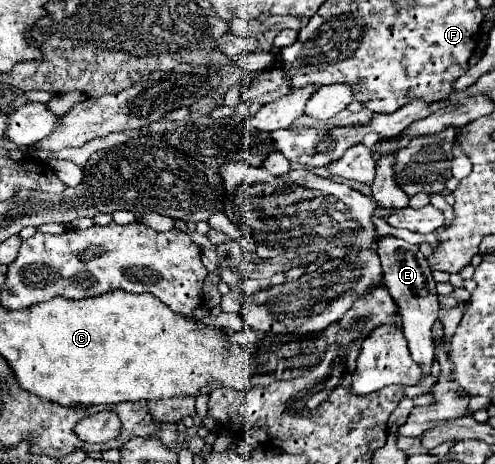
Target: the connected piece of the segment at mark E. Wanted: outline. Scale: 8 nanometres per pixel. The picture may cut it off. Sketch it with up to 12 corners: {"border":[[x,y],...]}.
{"border":[[378,238],[386,288],[428,376],[440,310],[418,246]]}

